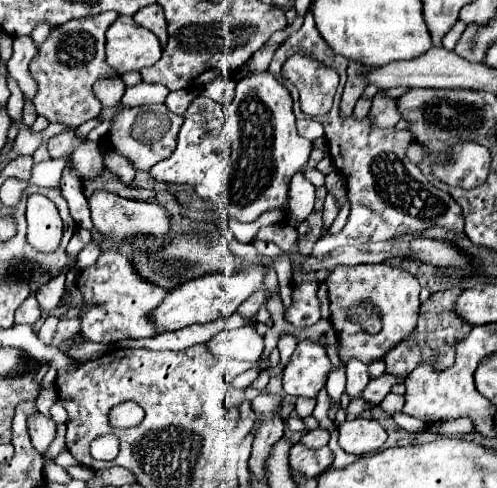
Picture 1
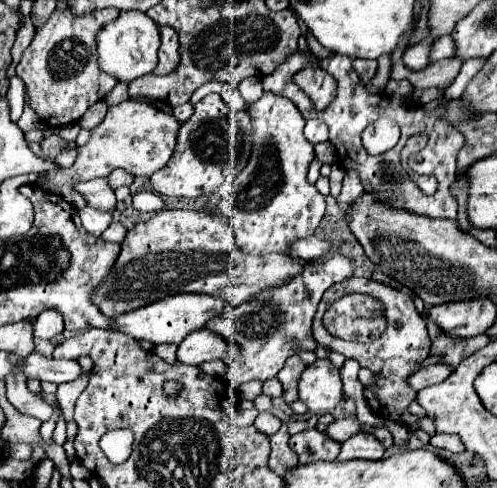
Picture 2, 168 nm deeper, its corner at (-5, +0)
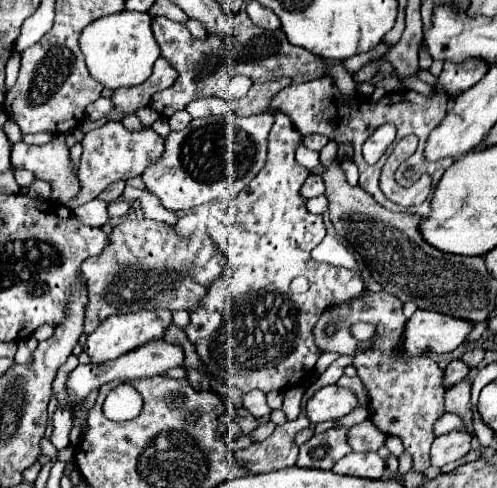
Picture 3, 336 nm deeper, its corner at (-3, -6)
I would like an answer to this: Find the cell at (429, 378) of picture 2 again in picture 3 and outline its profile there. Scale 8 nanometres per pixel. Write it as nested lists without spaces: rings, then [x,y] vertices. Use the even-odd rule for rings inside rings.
[[[451,361],[447,365],[447,369],[443,371],[443,387],[453,387],[461,379],[465,379],[469,375],[469,371],[471,369],[463,361]]]

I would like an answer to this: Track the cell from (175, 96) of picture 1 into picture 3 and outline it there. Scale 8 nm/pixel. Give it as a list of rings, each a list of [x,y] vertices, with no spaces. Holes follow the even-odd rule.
[[[177,111],[175,115],[171,115],[171,117],[169,117],[169,125],[171,125],[171,129],[173,129],[173,131],[179,131],[179,129],[187,127],[187,125],[189,125],[189,121],[191,121],[191,115],[189,115],[187,111]]]

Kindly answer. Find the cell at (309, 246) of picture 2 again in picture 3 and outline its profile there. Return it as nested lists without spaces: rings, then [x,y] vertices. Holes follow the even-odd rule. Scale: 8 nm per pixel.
[[[327,235],[313,251],[311,257],[321,263],[331,263],[331,265],[343,265],[343,267],[353,267],[360,273],[360,268],[353,253],[340,240],[333,235]]]

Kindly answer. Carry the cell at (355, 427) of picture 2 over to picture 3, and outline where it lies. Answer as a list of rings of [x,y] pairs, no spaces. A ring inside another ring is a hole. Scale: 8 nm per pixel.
[[[367,419],[361,425],[355,425],[347,433],[347,443],[351,445],[353,451],[377,451],[383,447],[385,435],[375,429],[375,425]]]

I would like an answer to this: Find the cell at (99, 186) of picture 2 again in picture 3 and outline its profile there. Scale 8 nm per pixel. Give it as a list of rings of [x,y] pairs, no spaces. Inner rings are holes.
[[[55,135],[53,141],[47,143],[47,145],[27,145],[23,141],[15,143],[13,149],[11,149],[11,163],[13,163],[13,169],[29,169],[29,171],[35,173],[35,177],[47,181],[51,185],[51,197],[57,203],[67,205],[81,191],[77,169],[75,169],[73,161],[71,161],[69,147],[65,145],[65,135]]]

